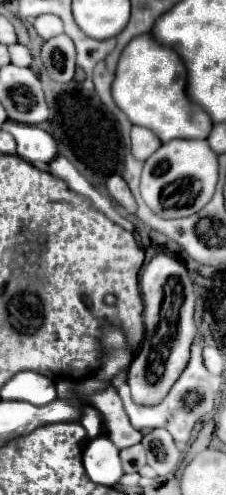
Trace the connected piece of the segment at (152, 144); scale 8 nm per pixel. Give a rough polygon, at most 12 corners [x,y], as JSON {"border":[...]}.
{"border":[[133,126],[131,154],[147,160],[161,142],[151,130]]}

